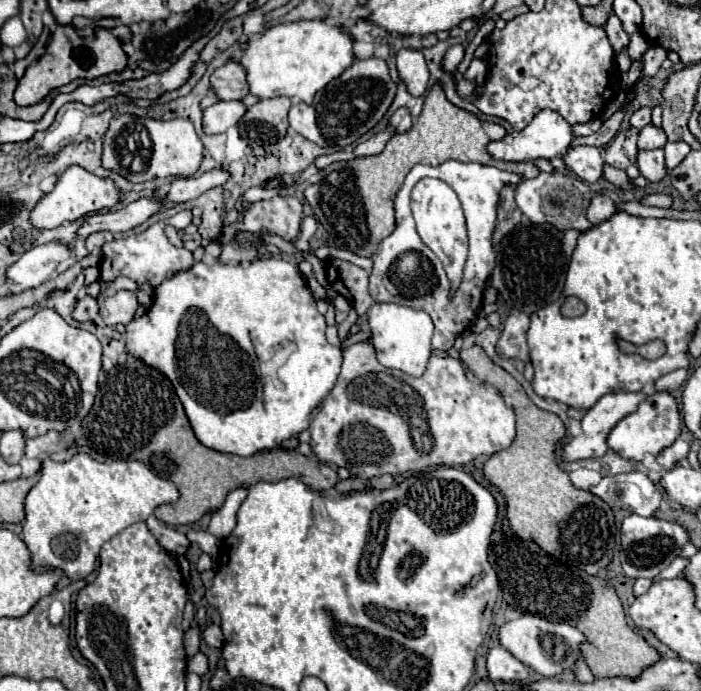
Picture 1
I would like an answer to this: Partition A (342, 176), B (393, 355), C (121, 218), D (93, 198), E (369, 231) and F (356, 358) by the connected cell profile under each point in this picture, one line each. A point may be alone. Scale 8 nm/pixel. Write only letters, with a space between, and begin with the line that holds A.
A E
B
C
D
F

